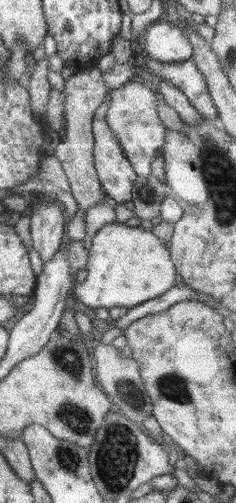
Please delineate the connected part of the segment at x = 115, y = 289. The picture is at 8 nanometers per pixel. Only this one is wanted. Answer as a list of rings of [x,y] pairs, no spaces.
[[[116,222],[104,225],[93,236],[85,269],[88,275],[84,282],[77,283],[72,287],[74,297],[90,308],[107,309],[119,306],[130,308],[166,293],[175,285],[174,278],[177,273],[168,250],[168,244],[152,234],[151,231],[139,227],[130,228],[124,223]]]

